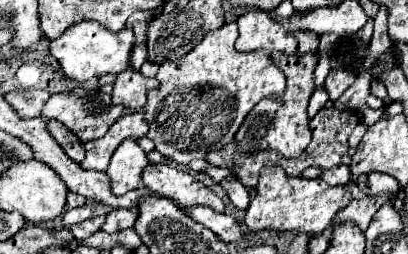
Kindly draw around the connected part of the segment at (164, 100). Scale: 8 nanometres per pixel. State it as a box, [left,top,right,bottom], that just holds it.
[144,22,286,164]

